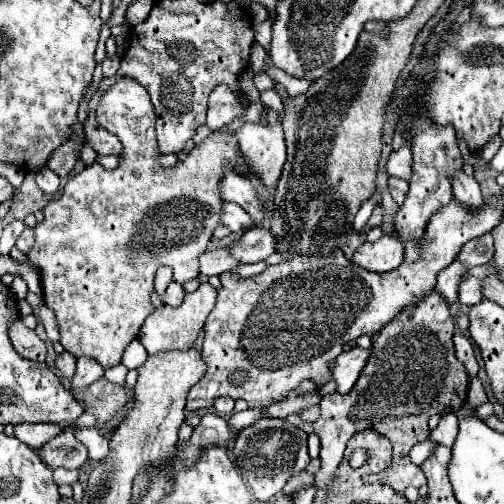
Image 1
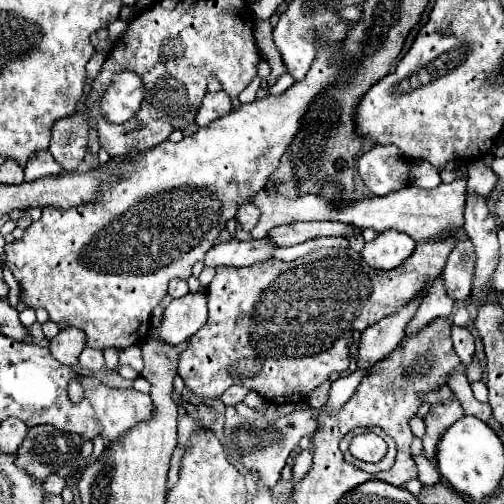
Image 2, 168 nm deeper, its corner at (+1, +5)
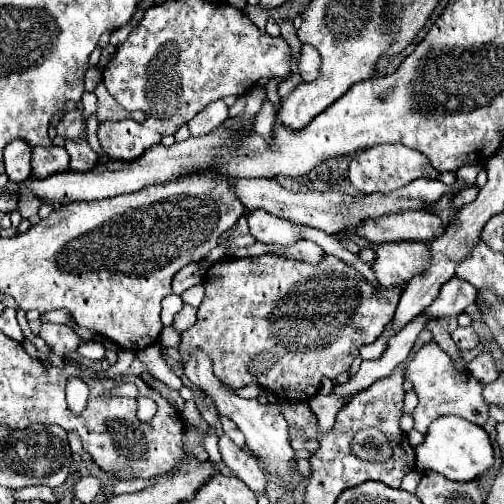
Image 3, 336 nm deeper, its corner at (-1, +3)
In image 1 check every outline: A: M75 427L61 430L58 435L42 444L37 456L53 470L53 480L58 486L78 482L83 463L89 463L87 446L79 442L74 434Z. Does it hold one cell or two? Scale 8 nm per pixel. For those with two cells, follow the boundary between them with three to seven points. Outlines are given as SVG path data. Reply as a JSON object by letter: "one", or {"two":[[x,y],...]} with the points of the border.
{"A":{"two":[[53,470],[62,466],[79,471]]}}

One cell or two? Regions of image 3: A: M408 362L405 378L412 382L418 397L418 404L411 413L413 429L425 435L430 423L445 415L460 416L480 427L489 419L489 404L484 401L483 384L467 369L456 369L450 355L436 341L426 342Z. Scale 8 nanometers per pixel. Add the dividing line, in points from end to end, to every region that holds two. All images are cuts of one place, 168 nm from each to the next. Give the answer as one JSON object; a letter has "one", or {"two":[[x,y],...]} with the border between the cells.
{"A":"one"}

